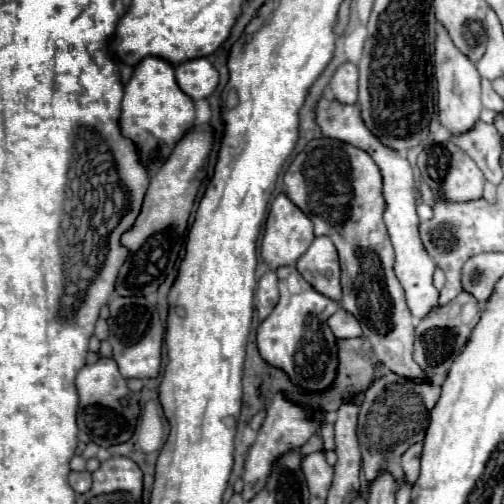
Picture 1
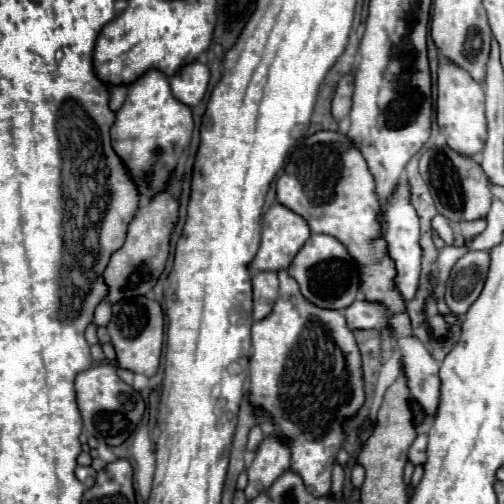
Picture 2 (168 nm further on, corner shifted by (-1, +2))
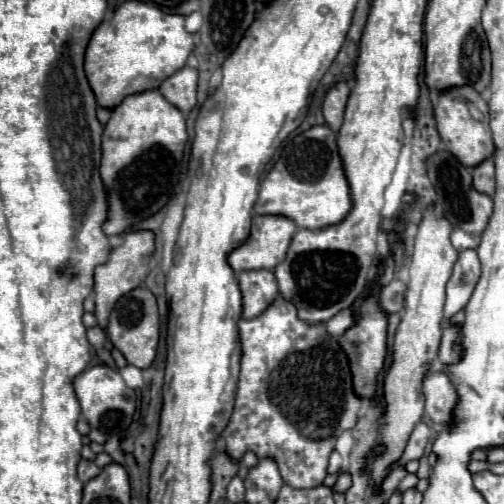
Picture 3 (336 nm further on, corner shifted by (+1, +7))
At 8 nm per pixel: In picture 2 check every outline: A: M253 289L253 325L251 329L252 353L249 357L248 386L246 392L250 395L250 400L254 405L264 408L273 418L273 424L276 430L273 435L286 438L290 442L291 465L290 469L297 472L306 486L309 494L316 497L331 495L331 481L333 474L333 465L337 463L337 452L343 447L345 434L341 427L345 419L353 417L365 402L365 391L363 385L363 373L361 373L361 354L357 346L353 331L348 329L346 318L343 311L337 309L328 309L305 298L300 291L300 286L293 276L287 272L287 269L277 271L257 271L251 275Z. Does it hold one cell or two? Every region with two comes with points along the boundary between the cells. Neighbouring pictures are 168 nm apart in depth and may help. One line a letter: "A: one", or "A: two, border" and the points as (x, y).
A: two, border (277, 271), (278, 294), (271, 310), (261, 319), (253, 321)

